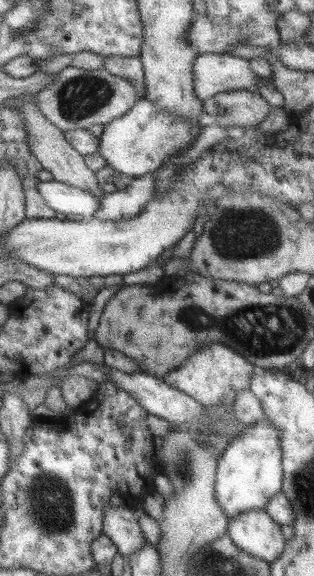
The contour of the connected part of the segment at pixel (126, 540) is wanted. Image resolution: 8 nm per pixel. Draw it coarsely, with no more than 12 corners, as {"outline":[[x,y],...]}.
{"outline":[[109,503],[103,534],[129,559],[146,540],[135,511]]}

